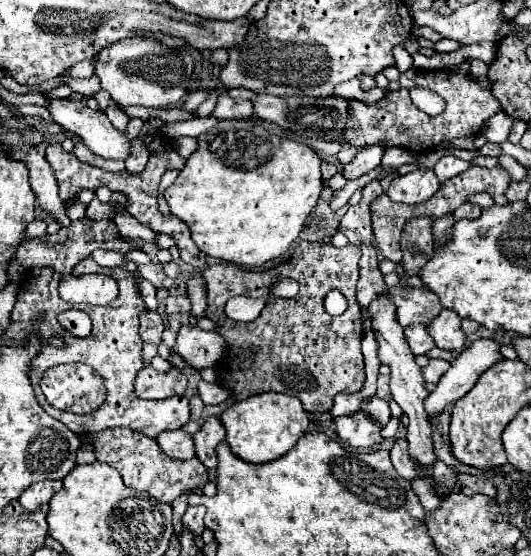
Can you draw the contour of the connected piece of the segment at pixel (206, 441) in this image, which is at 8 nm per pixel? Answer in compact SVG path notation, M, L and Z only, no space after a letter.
M218 416L206 418L206 422L200 426L200 430L192 436L194 446L196 446L196 458L206 466L206 468L216 468L216 446L222 442L226 436L226 430L220 422Z

